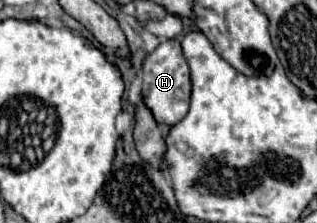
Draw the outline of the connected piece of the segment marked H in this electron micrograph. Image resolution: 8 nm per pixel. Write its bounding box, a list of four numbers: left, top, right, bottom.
[142,39,190,125]

